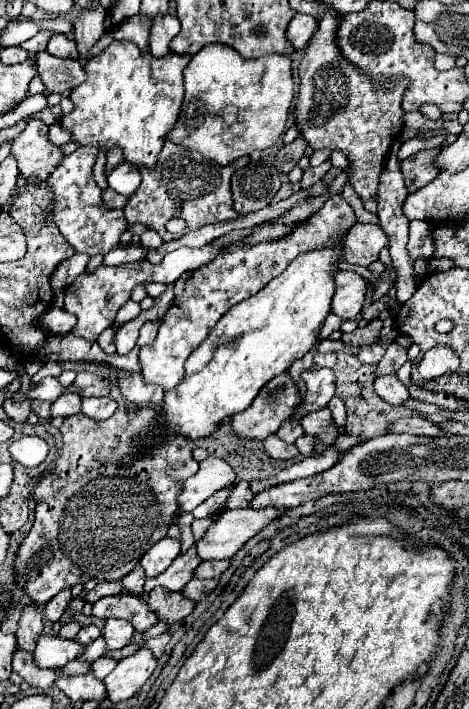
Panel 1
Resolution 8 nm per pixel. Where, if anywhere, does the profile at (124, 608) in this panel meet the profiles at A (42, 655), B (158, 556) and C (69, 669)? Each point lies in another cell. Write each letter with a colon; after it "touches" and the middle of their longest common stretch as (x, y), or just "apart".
A: apart
B: apart
C: apart

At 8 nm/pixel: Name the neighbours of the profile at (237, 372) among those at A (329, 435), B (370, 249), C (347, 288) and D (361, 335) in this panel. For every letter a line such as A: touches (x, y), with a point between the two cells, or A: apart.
A: apart
B: touches (342, 245)
C: touches (334, 290)
D: apart

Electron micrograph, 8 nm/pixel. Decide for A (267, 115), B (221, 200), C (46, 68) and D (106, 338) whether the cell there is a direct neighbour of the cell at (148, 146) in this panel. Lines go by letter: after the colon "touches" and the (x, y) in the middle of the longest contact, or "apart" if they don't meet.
A: touches (183, 97)
B: touches (156, 158)
C: touches (84, 80)
D: apart

